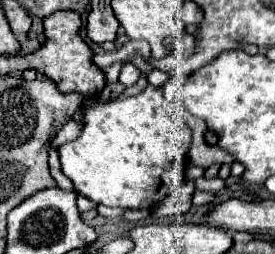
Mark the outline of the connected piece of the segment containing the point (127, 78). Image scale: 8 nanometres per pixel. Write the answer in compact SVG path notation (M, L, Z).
M126 62L120 72L119 81L126 87L133 86L141 76L141 71L131 62Z

